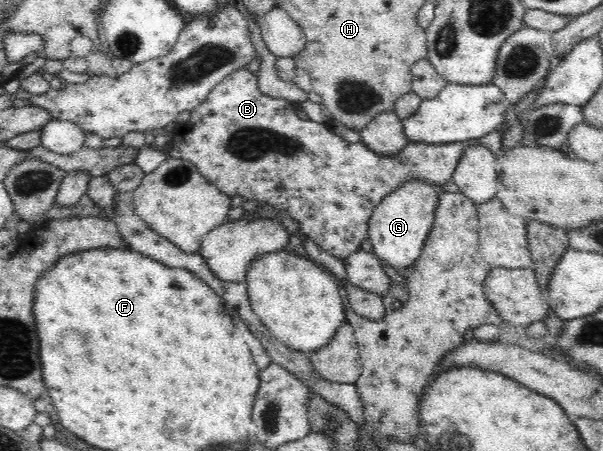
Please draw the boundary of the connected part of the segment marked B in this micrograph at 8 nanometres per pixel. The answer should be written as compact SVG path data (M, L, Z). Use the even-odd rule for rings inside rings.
M247 67L238 68L221 80L200 106L190 111L188 122L178 124L171 134L166 152L170 157L176 156L194 163L200 174L224 194L264 202L290 215L298 221L301 240L310 238L322 250L341 260L361 249L362 241L368 237L369 218L386 195L410 179L422 179L437 185L451 182L457 162L466 148L485 146L497 155L502 153L503 136L507 133L507 124L502 124L482 138L439 146L409 142L399 154L380 156L362 141L350 144L336 135L331 127L300 119L294 109L295 104L289 100L264 95L258 89L258 75Z

